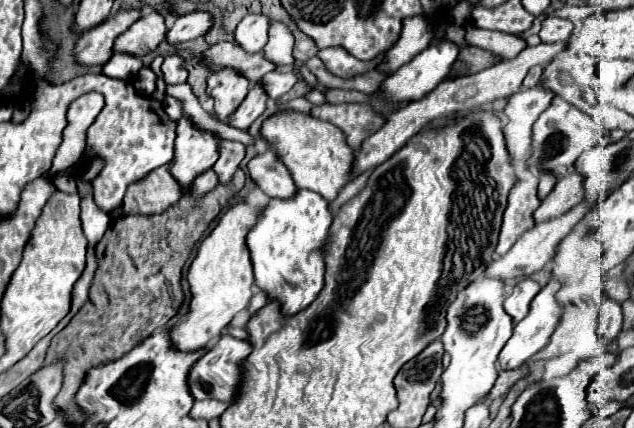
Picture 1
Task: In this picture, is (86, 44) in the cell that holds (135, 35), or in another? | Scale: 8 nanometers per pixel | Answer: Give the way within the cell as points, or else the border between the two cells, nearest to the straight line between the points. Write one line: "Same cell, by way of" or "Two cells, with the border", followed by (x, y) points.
Two cells, with the border (113, 53), (113, 45), (116, 38), (132, 26), (143, 14), (143, 11)

